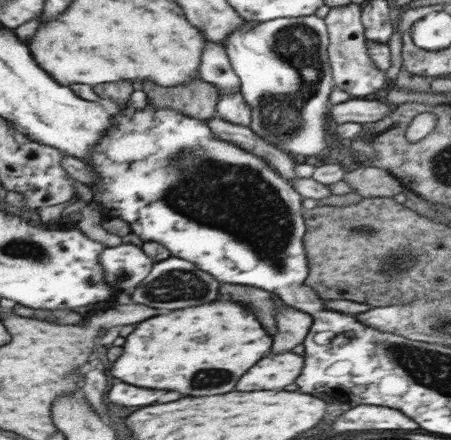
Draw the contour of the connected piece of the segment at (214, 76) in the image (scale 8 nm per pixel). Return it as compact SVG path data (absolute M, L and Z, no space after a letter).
M206 41L200 57L198 76L216 85L220 95L240 90L240 79L232 70L225 48L220 43Z

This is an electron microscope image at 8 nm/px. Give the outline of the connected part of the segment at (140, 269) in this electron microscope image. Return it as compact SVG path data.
M132 243L106 247L100 252L99 263L104 271L104 280L114 291L128 292L144 280L153 267L153 260L142 248Z

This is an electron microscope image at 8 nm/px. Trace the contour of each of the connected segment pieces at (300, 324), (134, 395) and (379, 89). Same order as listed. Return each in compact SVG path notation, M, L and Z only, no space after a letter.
M280 306L276 308L276 322L278 334L274 336L272 352L286 352L304 342L312 326L312 316L290 306Z
M124 382L112 386L108 391L108 400L120 406L150 406L154 402L170 402L172 396L170 392L160 392L160 390L150 390L150 388L136 388L128 386Z
M350 3L332 7L325 16L329 35L328 56L333 70L333 82L351 94L352 98L371 98L381 96L386 90L386 71L380 70L368 56L366 35L359 4Z

